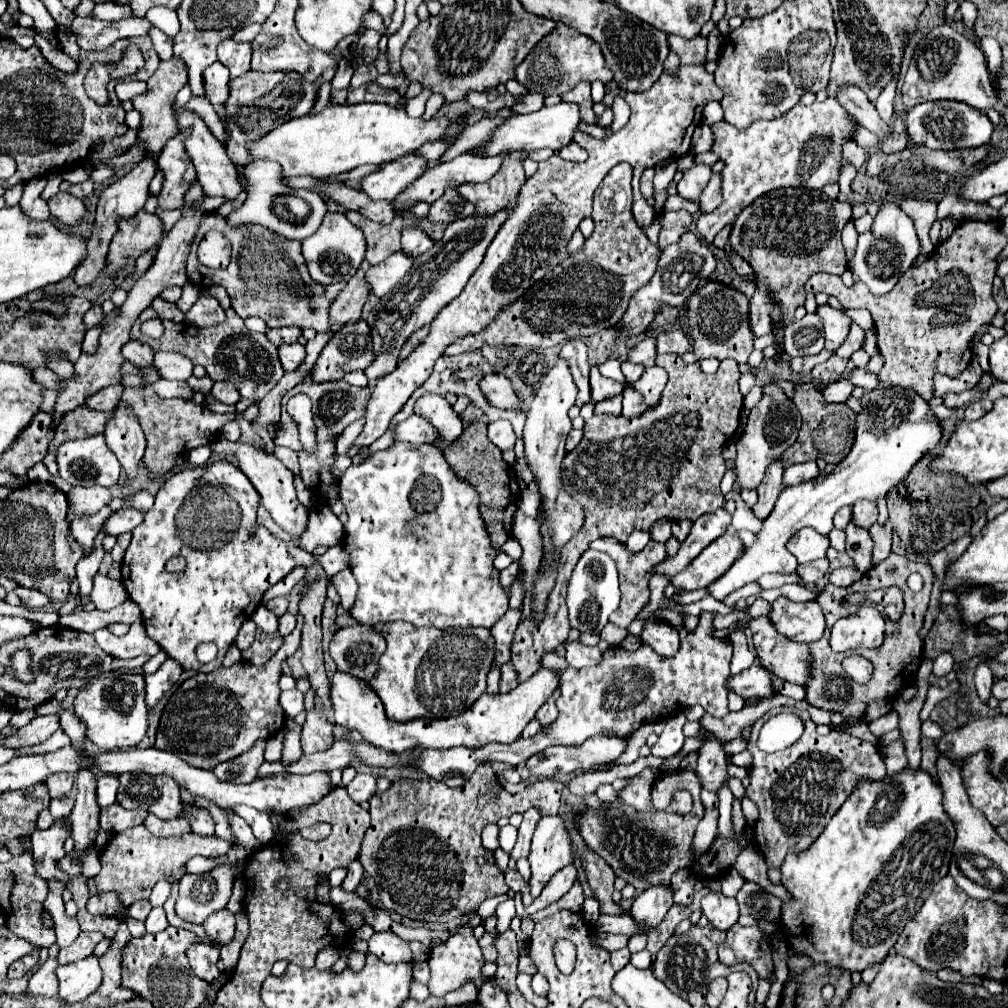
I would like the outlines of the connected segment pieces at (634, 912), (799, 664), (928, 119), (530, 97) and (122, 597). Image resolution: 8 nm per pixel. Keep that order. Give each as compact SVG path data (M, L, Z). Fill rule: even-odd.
M651 886L633 900L629 914L643 928L641 932L647 934L649 930L661 924L663 916L671 906L673 906L673 890L665 886Z
M765 616L751 620L749 628L759 664L781 680L805 684L809 678L809 646L787 640Z
M937 100L937 102L923 102L917 108L907 112L907 126L909 138L931 150L955 150L955 148L977 148L989 142L993 134L993 124L989 122L985 112L979 112L967 104L953 102L953 100Z
M536 92L529 93L524 100L511 107L511 116L528 114L540 110L544 106L544 96Z
M97 574L93 578L91 600L97 608L114 608L127 600L128 594L119 580L109 580L107 576Z

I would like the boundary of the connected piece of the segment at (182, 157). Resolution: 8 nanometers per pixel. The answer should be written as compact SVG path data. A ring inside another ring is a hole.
M179 132L179 136L169 140L169 144L163 148L163 152L159 156L157 166L161 168L161 172L165 176L163 188L161 188L159 198L157 198L159 210L183 208L185 192L189 192L189 188L197 182L195 166L183 148L185 138L187 136L183 136Z

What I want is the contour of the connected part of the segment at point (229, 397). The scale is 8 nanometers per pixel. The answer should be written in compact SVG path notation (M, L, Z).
M215 382L213 384L213 396L219 400L219 402L223 402L223 404L237 404L239 402L239 392L237 392L237 388L231 384L231 382Z

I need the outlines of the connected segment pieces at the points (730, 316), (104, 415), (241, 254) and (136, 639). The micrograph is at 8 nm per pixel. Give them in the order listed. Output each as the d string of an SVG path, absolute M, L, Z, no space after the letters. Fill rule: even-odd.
M709 282L703 288L699 288L689 300L687 300L687 314L683 318L683 326L691 326L689 330L691 340L693 340L693 354L703 360L703 358L733 358L739 364L747 362L749 354L753 352L753 334L749 330L749 300L747 296L739 294L735 288L719 284L719 282Z
M79 406L73 412L63 416L63 420L59 422L59 426L55 430L55 436L53 436L51 444L49 444L47 456L43 458L43 464L47 466L51 478L57 478L57 462L55 462L57 446L71 440L71 438L83 438L83 436L101 434L107 420L111 418L109 414L111 412L95 412L95 410L89 410L85 406Z
M209 212L209 216L205 216L205 220L201 220L201 228L197 230L197 236L193 238L193 246L195 246L195 248L193 248L193 252L189 254L189 260L187 260L187 276L189 276L189 282L195 284L195 286L213 286L213 284L223 286L223 288L227 290L229 298L231 298L231 306L235 308L235 312L237 312L241 318L247 318L247 316L259 316L259 318L263 318L263 320L267 322L269 328L299 326L299 328L313 328L313 330L317 330L317 332L327 332L327 328L329 328L329 306L331 306L331 302L333 302L333 284L331 284L331 286L321 286L321 284L315 284L315 282L307 280L307 276L305 276L307 266L305 266L305 260L303 260L303 256L301 256L301 242L297 242L297 240L285 240L283 236L277 236L273 230L269 230L269 228L265 228L265 226L257 226L257 224L251 224L251 226L249 226L249 224L241 224L241 226L233 228L233 226L227 224L227 218L223 218L221 214L217 214L217 212ZM209 230L219 230L219 232L223 232L223 234L229 238L231 246L233 246L233 252L231 252L231 264L229 264L225 270L213 270L213 268L207 268L207 266L203 266L203 264L197 260L197 256L195 256L195 248L197 248L197 244L203 240L203 236L205 236ZM271 310L279 310L281 314L275 316L275 314L271 314Z
M137 620L125 636L113 636L105 628L105 630L93 632L93 638L109 656L115 656L115 658L135 658L139 654L155 656L159 652L159 646L147 636L141 620Z

